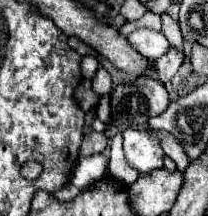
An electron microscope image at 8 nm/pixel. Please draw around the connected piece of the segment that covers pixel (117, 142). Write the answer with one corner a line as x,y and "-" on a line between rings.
115,134
111,138
111,160
109,160
109,172
113,178
117,178
121,184
129,186
137,180
137,172
133,172
133,168
129,168
125,164
125,156
123,156
123,148
121,148
121,134

